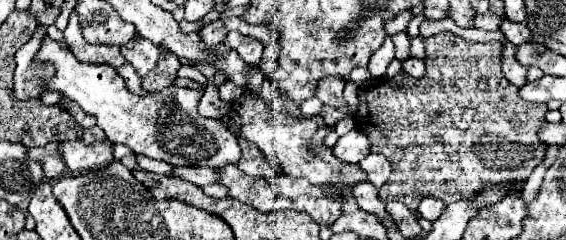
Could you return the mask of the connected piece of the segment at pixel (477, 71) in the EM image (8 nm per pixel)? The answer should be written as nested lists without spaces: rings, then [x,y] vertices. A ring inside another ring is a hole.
[[[441,32],[437,36],[431,36],[425,40],[425,50],[427,50],[427,70],[421,78],[413,78],[407,76],[405,72],[395,74],[393,78],[381,76],[379,80],[371,80],[367,88],[361,88],[357,92],[359,96],[359,108],[355,114],[355,124],[359,126],[359,130],[367,132],[367,138],[371,142],[371,152],[375,154],[383,154],[393,170],[395,170],[395,190],[379,190],[379,196],[383,200],[407,200],[407,198],[417,198],[427,194],[427,190],[431,190],[431,194],[449,205],[460,200],[469,200],[475,194],[475,188],[485,188],[487,184],[503,184],[503,180],[527,180],[529,174],[533,172],[533,168],[545,158],[545,144],[539,142],[537,132],[547,124],[545,122],[545,112],[547,106],[539,104],[539,102],[527,102],[519,96],[519,88],[515,88],[511,82],[507,82],[507,78],[501,72],[501,54],[503,54],[503,44],[497,40],[495,44],[489,42],[467,42],[451,32]]]

